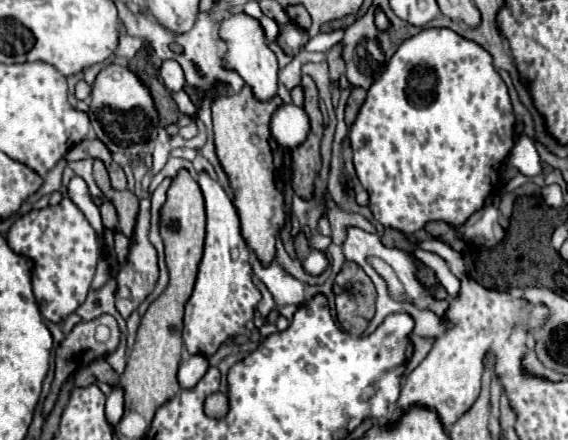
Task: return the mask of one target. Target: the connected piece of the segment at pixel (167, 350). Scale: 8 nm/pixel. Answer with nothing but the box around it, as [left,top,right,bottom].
[75,170,205,422]

